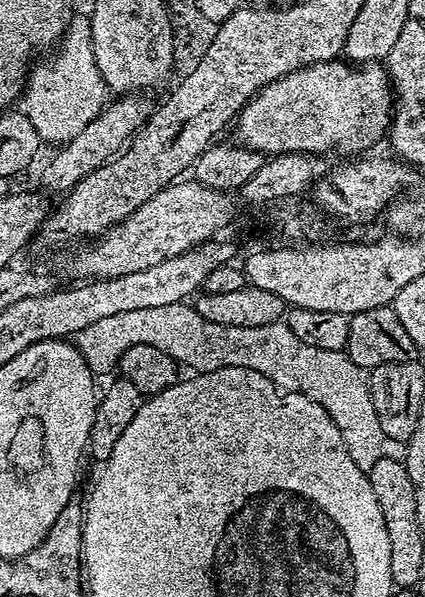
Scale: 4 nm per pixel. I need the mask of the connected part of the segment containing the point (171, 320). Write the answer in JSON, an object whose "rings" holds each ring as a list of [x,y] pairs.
{"rings":[[[182,302],[102,317],[94,325],[76,332],[74,342],[96,377],[106,374],[111,367],[113,370],[130,345],[154,345],[154,349],[162,349],[177,364],[193,367],[191,370],[196,373],[223,367],[254,369],[280,390],[297,391],[318,401],[330,413],[334,425],[338,425],[342,441],[350,457],[354,457],[354,465],[366,473],[374,461],[382,461],[382,457],[403,460],[408,452],[406,444],[394,441],[378,422],[365,368],[354,365],[344,351],[314,349],[314,345],[298,341],[284,321],[257,327],[214,325],[214,321],[198,317],[195,306]]]}

